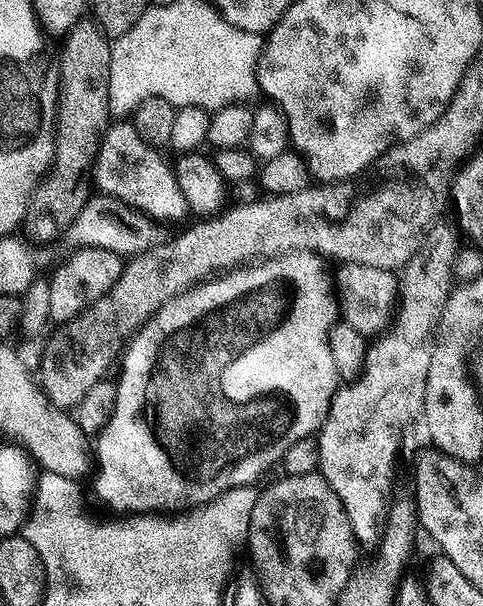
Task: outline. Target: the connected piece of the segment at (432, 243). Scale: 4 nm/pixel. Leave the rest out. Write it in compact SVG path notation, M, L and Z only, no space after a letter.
M439 229L429 231L420 252L399 272L398 302L394 307L394 318L383 333L377 334L367 344L364 361L358 371L360 376L353 383L341 382L337 386L328 410L328 418L318 432L319 474L332 486L334 493L338 493L356 542L361 548L376 549L381 546L385 528L388 526L388 514L394 502L392 486L396 483L396 458L399 457L400 446L404 443L404 430L424 413L426 377L430 377L430 353L436 337L436 326L454 285L452 263L455 251L456 243L450 232Z

